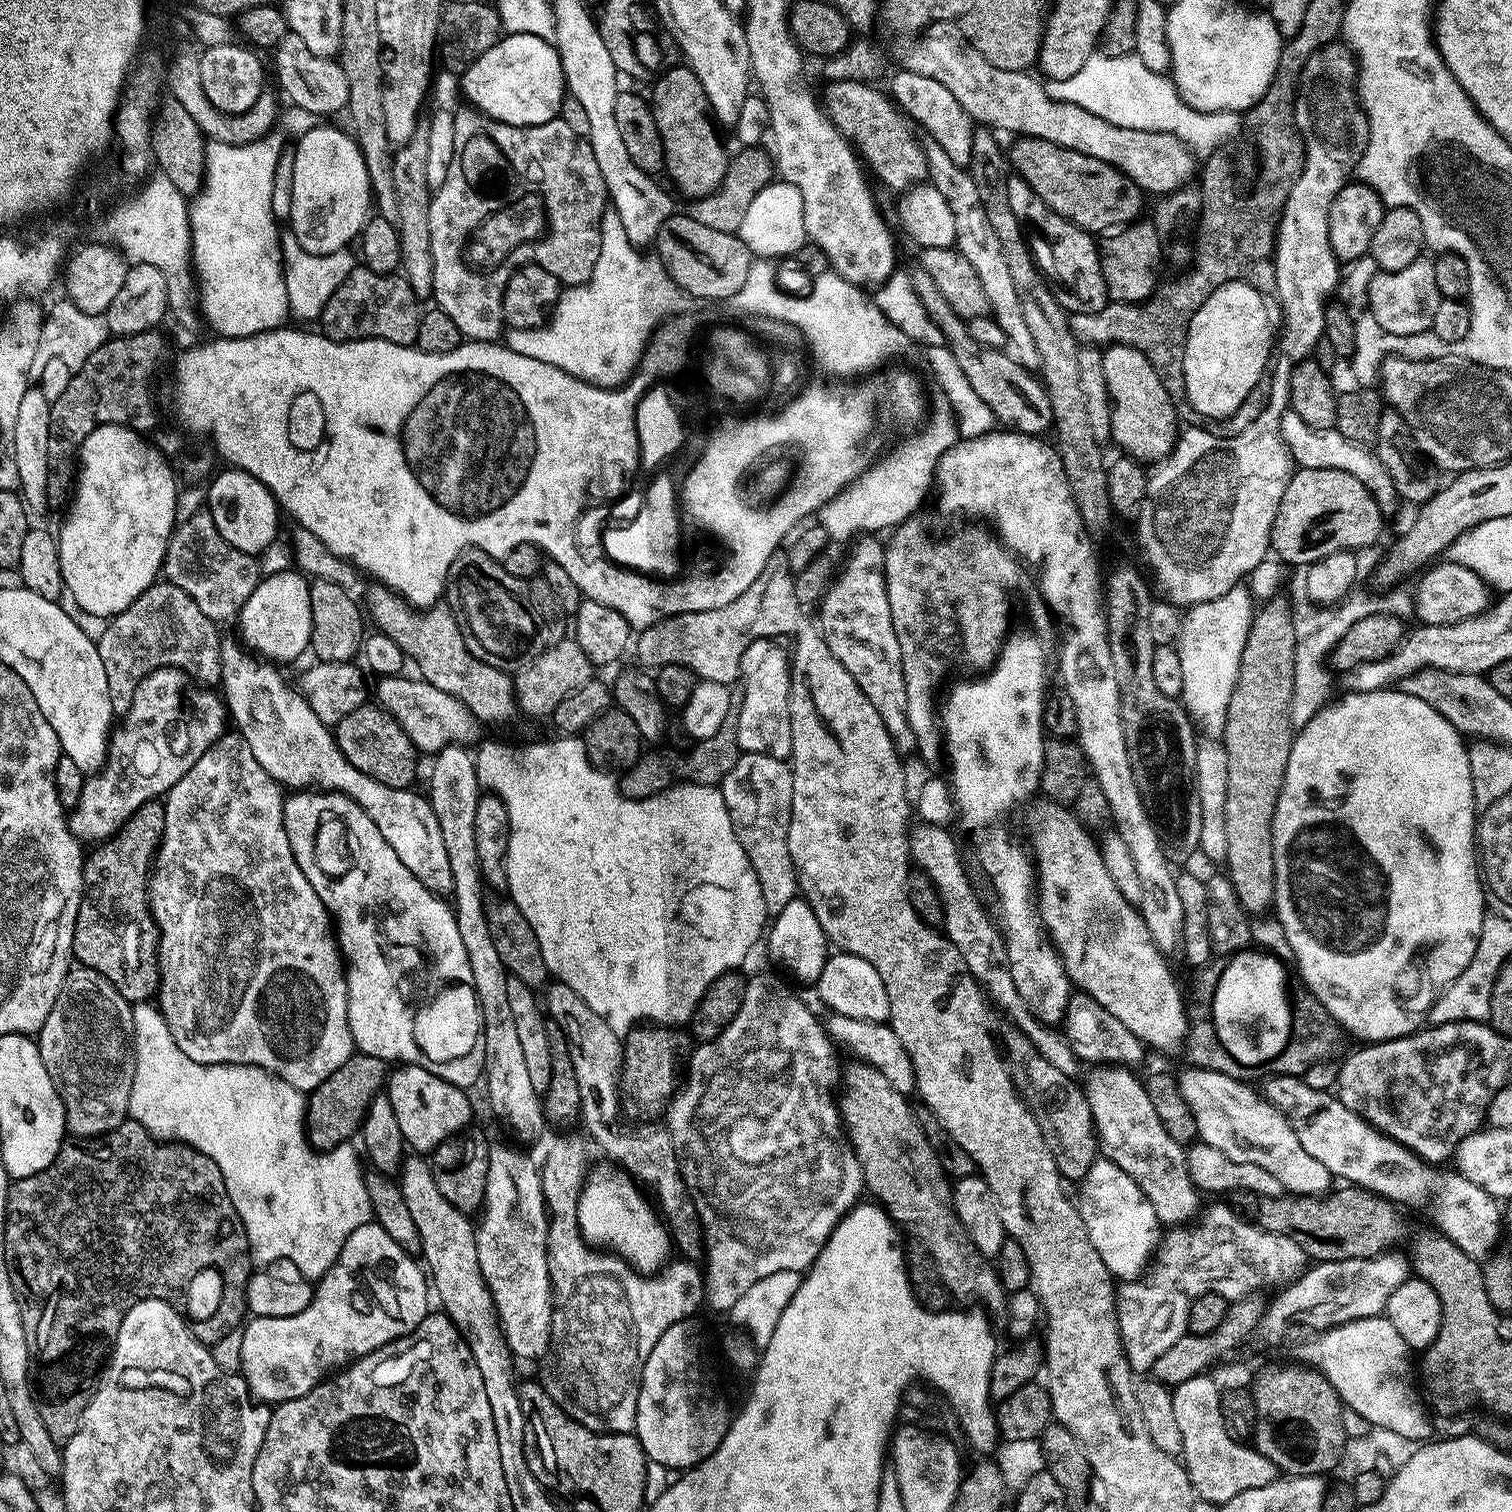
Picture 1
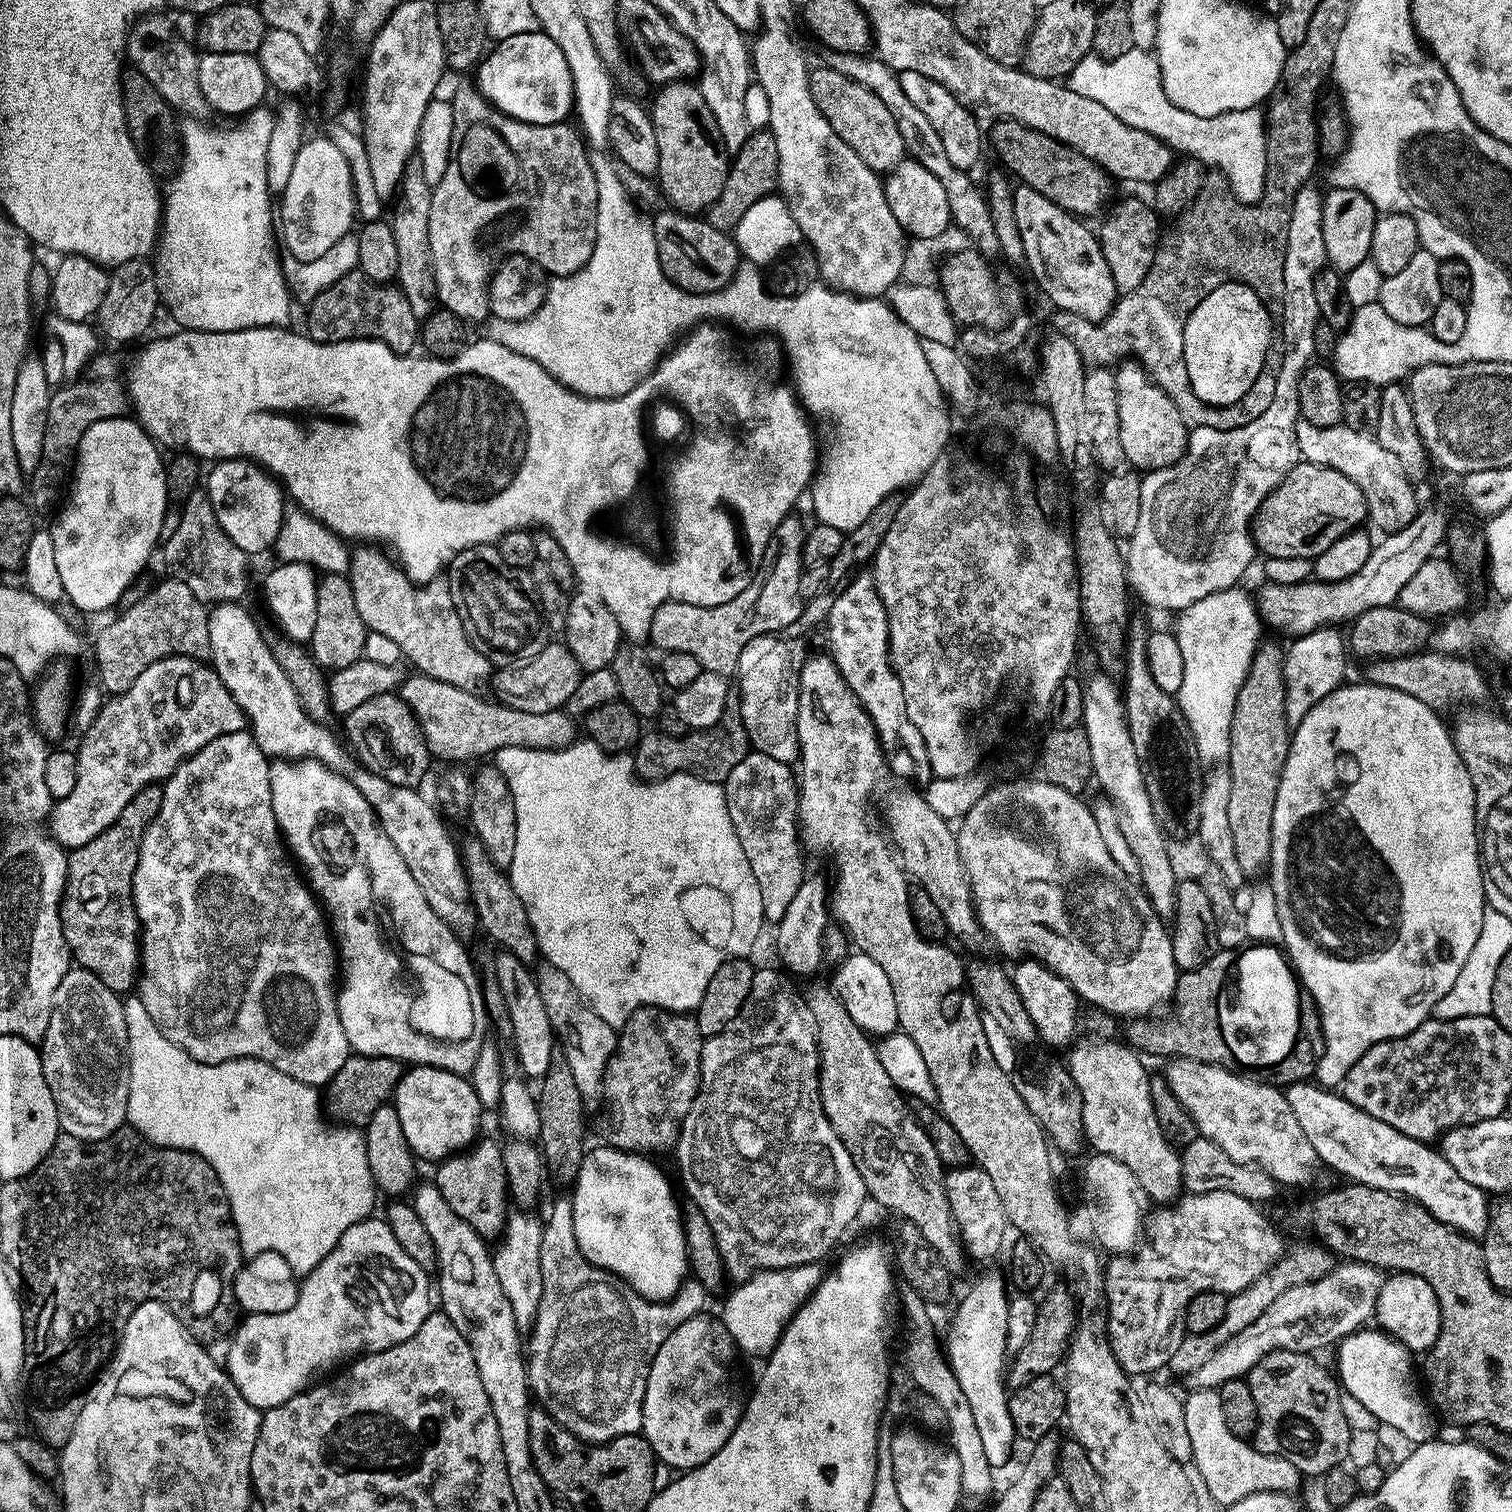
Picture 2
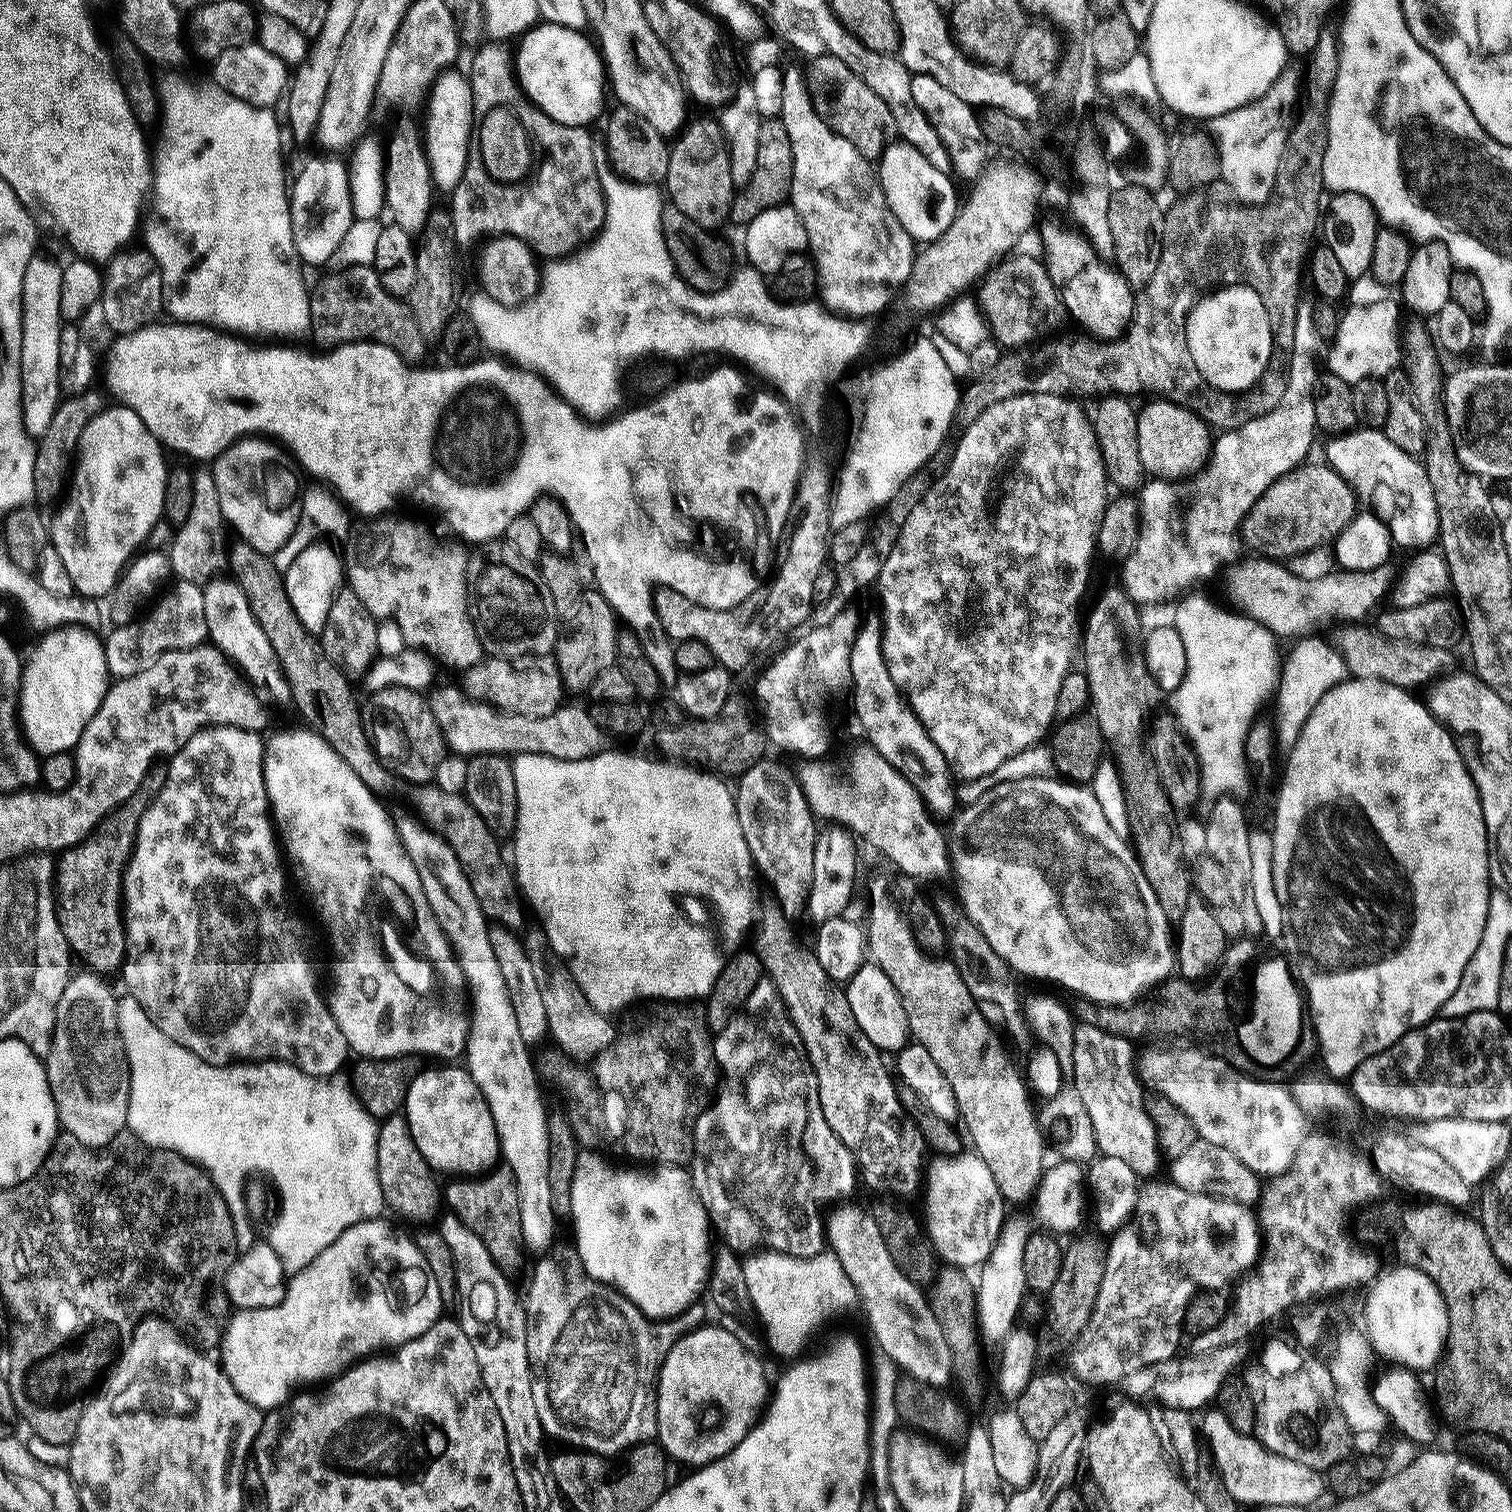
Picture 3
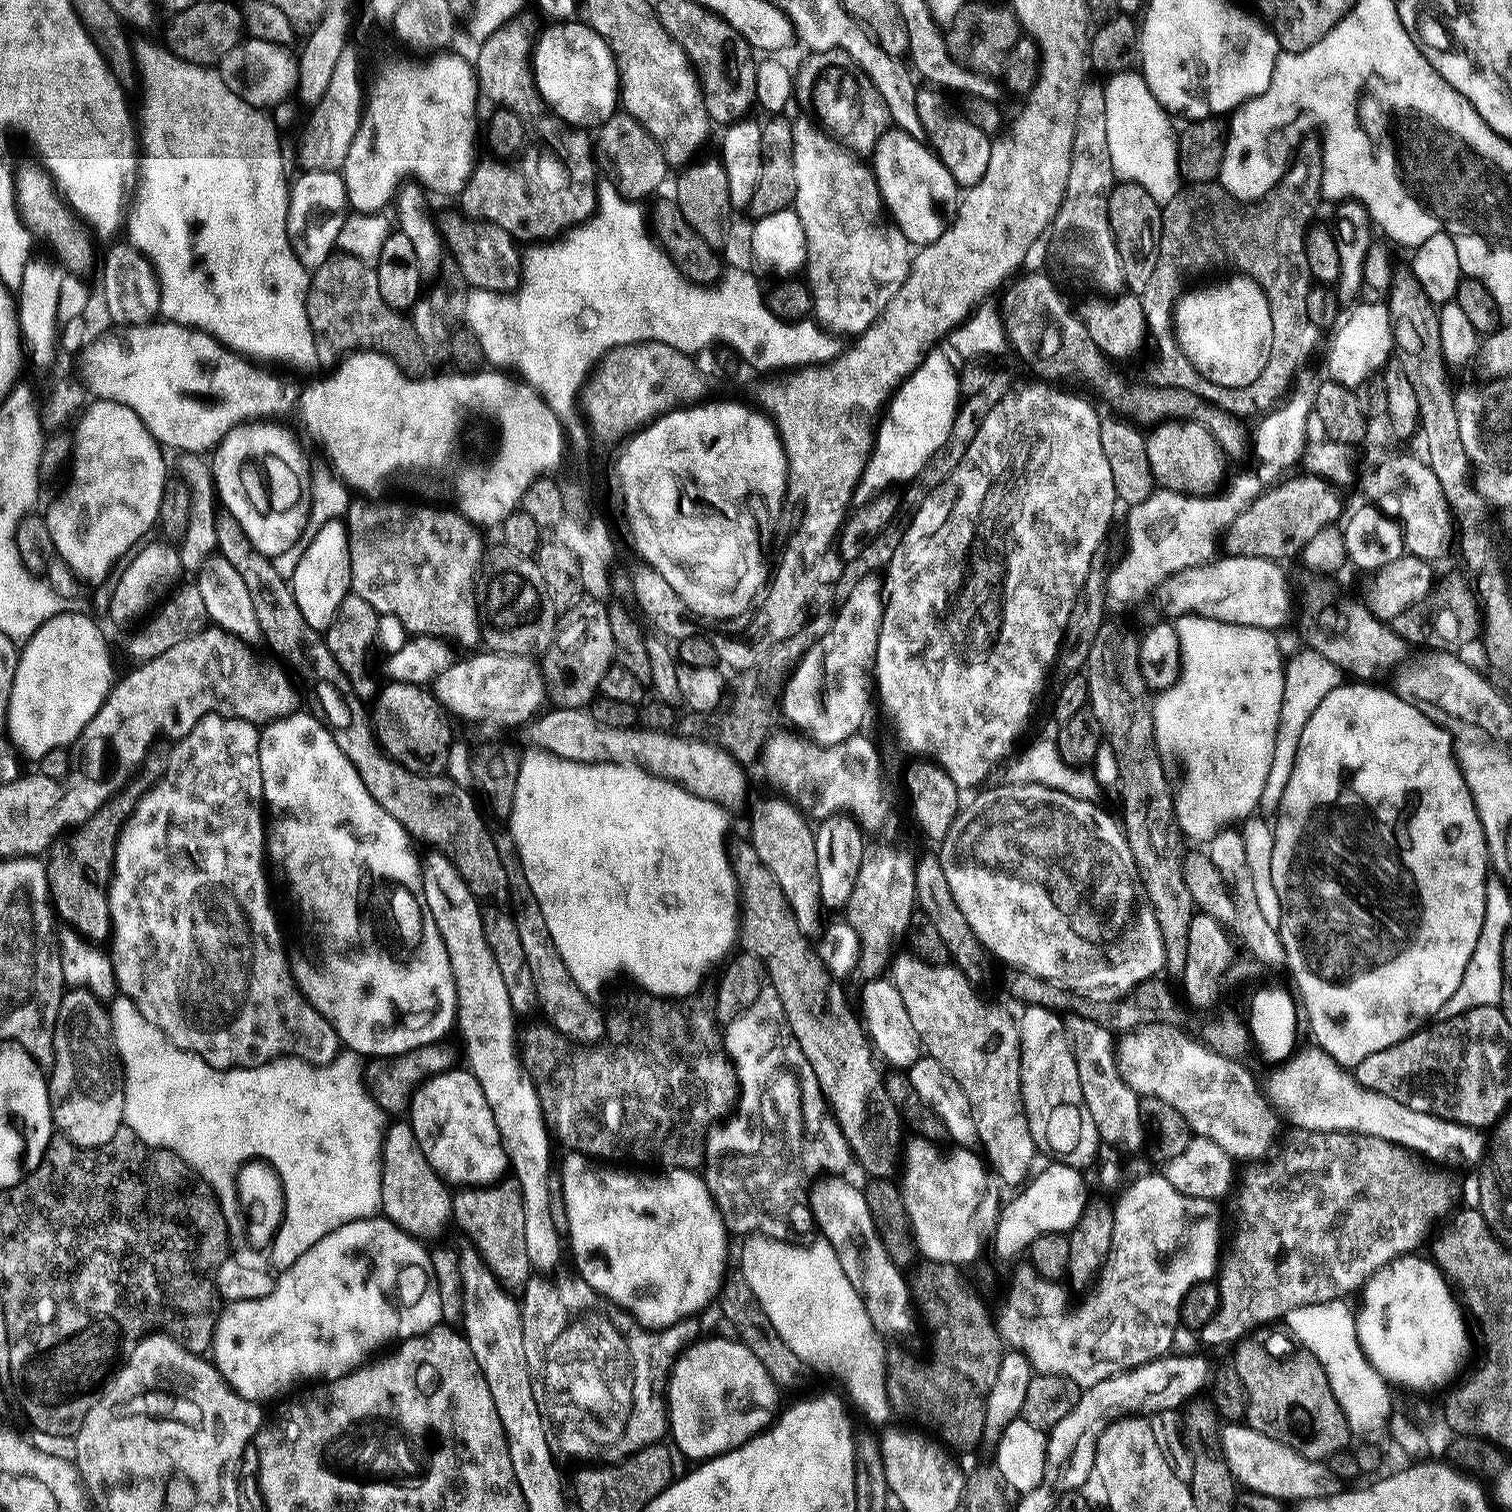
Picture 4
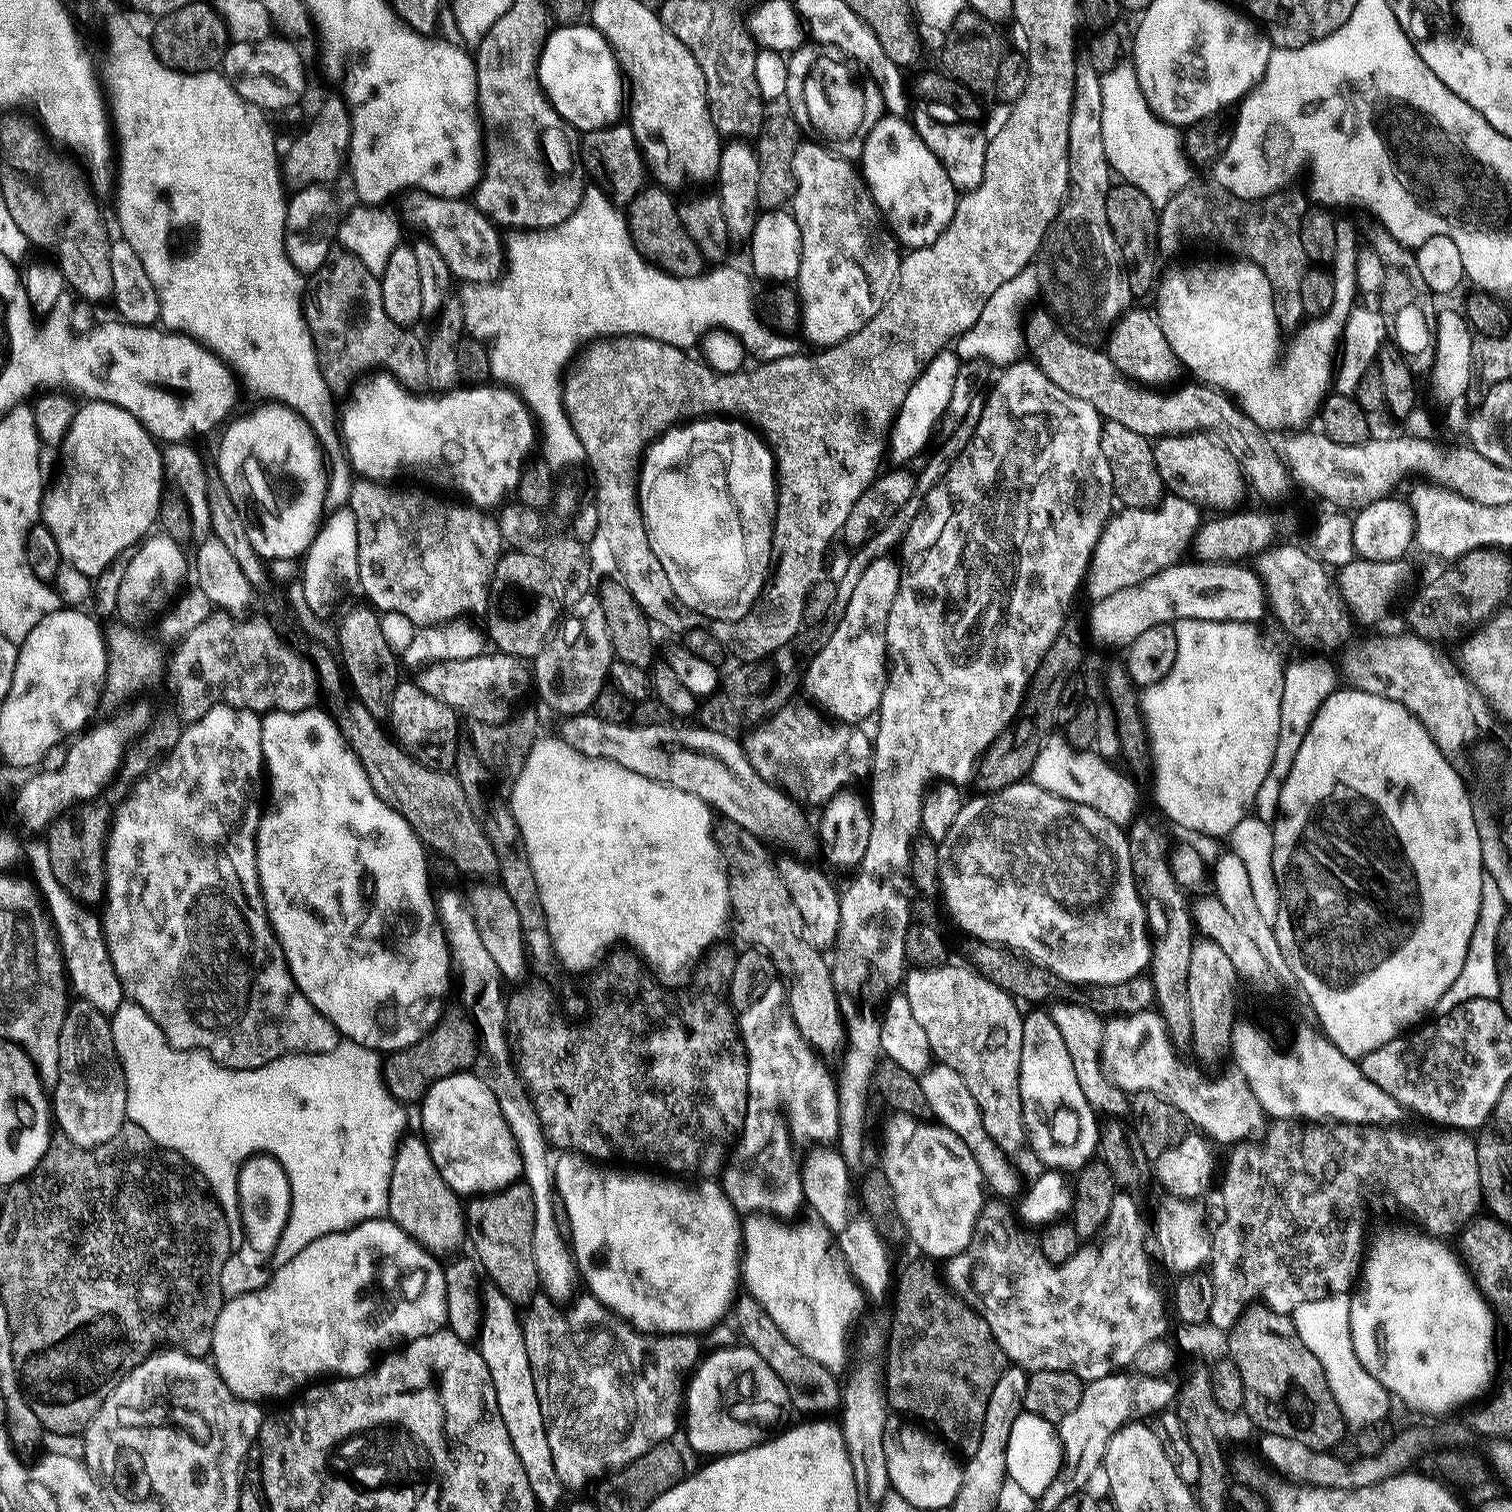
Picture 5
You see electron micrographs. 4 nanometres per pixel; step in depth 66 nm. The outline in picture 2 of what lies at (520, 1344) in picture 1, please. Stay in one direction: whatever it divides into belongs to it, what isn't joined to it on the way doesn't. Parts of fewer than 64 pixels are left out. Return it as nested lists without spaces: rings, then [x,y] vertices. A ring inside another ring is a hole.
[[[516,1210],[509,1215],[502,1235],[492,1252],[492,1265],[508,1295],[510,1306],[516,1315],[516,1324],[521,1330],[531,1329],[536,1321],[538,1308],[542,1302],[542,1266],[540,1251],[542,1250],[542,1234],[544,1229],[541,1221],[527,1216],[527,1211]]]

